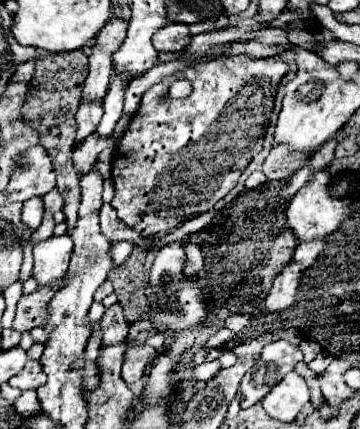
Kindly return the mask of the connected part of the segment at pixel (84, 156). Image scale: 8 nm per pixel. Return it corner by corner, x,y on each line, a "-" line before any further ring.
92,133
90,137
86,137
76,149
72,151
73,164
76,171
86,173
86,169
92,169
92,165
96,163
96,157
100,155
102,149
106,147
114,147
114,137
100,137
98,133

